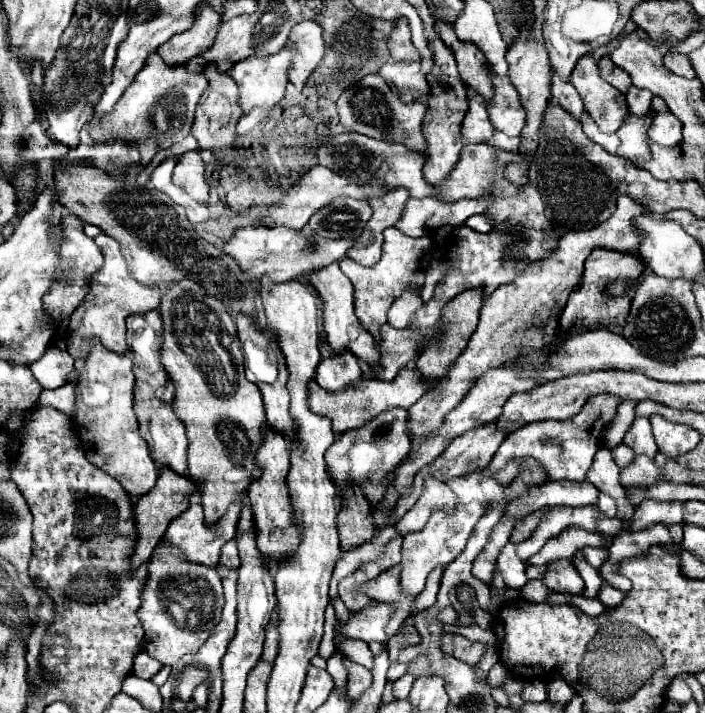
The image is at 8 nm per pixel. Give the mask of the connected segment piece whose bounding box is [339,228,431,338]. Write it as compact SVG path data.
M389 228L383 234L385 234L383 256L377 264L361 266L359 262L355 262L351 258L343 258L339 262L341 272L351 280L351 284L355 288L355 314L357 314L361 326L365 326L365 330L369 330L375 338L379 336L379 328L385 324L385 316L387 316L387 310L391 308L391 304L403 292L415 292L415 294L421 292L423 280L425 280L425 270L429 266L427 250L431 246L429 238L409 238L409 236L401 234L397 228Z

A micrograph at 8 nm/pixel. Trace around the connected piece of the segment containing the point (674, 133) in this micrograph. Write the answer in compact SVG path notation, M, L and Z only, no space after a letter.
M653 96L651 108L655 110L655 118L649 126L649 138L663 146L675 146L681 142L681 122L669 112L667 104L659 96Z

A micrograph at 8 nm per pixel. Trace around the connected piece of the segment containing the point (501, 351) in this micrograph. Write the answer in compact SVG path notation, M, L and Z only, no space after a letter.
M621 196L617 200L617 210L615 214L599 224L597 228L591 230L571 230L565 232L557 244L557 248L549 254L549 258L541 262L533 262L517 282L509 282L501 288L497 288L483 304L481 308L481 318L479 326L473 332L465 352L457 358L457 362L451 366L447 380L437 386L437 390L427 390L407 412L407 428L411 434L411 452L407 458L411 458L419 446L427 440L427 436L435 430L439 430L445 422L445 416L461 404L465 394L473 388L473 382L477 376L503 366L507 362L513 362L521 356L521 352L537 350L545 346L545 332L543 328L547 322L557 316L565 304L569 294L579 286L581 276L583 276L583 264L589 258L589 254L595 248L605 248L605 250L615 250L623 254L637 254L637 238L633 238L633 226L629 222L645 210L631 198Z

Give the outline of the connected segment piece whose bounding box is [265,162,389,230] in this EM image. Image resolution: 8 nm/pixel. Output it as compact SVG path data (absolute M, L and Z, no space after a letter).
M383 162L381 168L377 170L377 174L371 178L371 182L361 184L361 182L349 180L349 178L343 176L341 172L335 172L335 170L327 168L327 166L313 166L313 168L303 176L303 184L297 186L295 192L289 192L289 196L287 196L281 204L277 204L277 206L271 210L271 214L267 216L265 222L267 222L269 226L289 226L289 228L299 230L299 228L303 228L303 226L309 222L309 218L311 218L311 214L313 214L315 210L319 210L321 206L327 206L327 204L329 204L333 198L337 198L337 196L351 196L351 198L365 198L365 200L367 200L369 196L383 196L383 194L389 192L389 188L383 184L383 178L385 178L387 170L389 170L389 166L387 166L387 162Z

